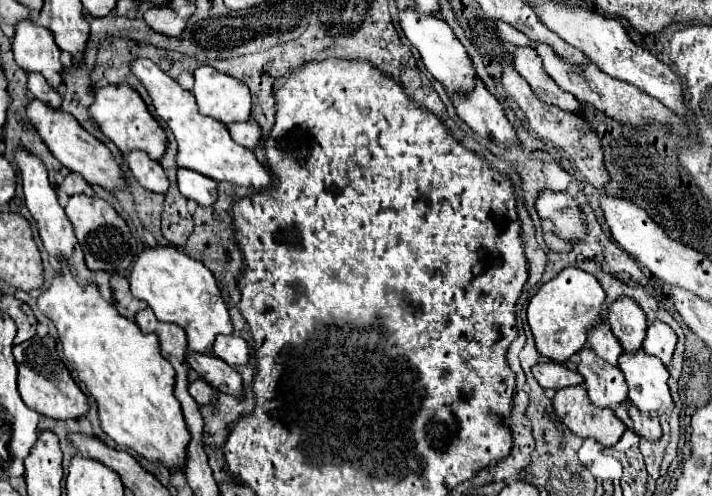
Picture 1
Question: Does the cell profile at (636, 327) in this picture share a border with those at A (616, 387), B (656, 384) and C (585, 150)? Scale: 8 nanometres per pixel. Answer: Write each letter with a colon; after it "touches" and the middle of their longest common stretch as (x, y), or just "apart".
A: apart
B: touches (633, 353)
C: apart

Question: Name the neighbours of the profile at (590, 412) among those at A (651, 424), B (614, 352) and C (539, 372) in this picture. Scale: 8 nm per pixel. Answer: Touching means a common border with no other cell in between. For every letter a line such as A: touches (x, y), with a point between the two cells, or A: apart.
A: touches (619, 419)
B: apart
C: touches (570, 386)

